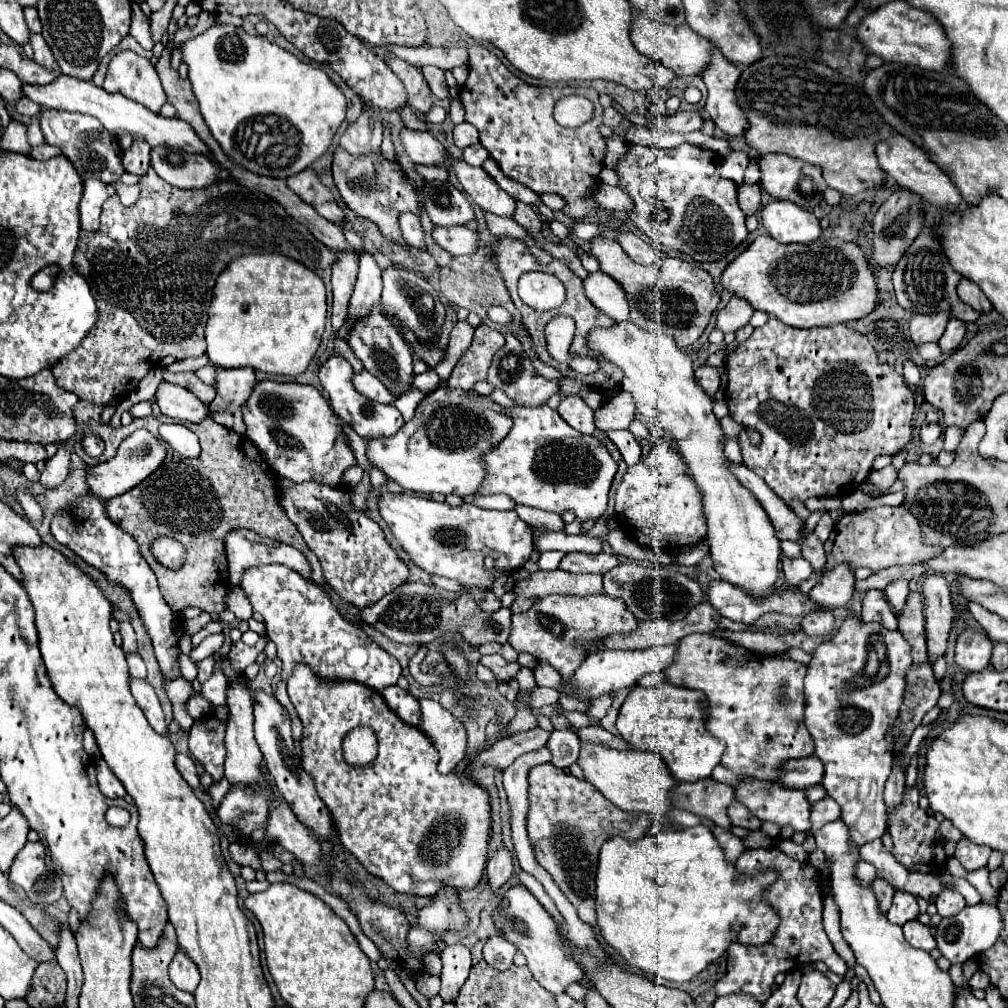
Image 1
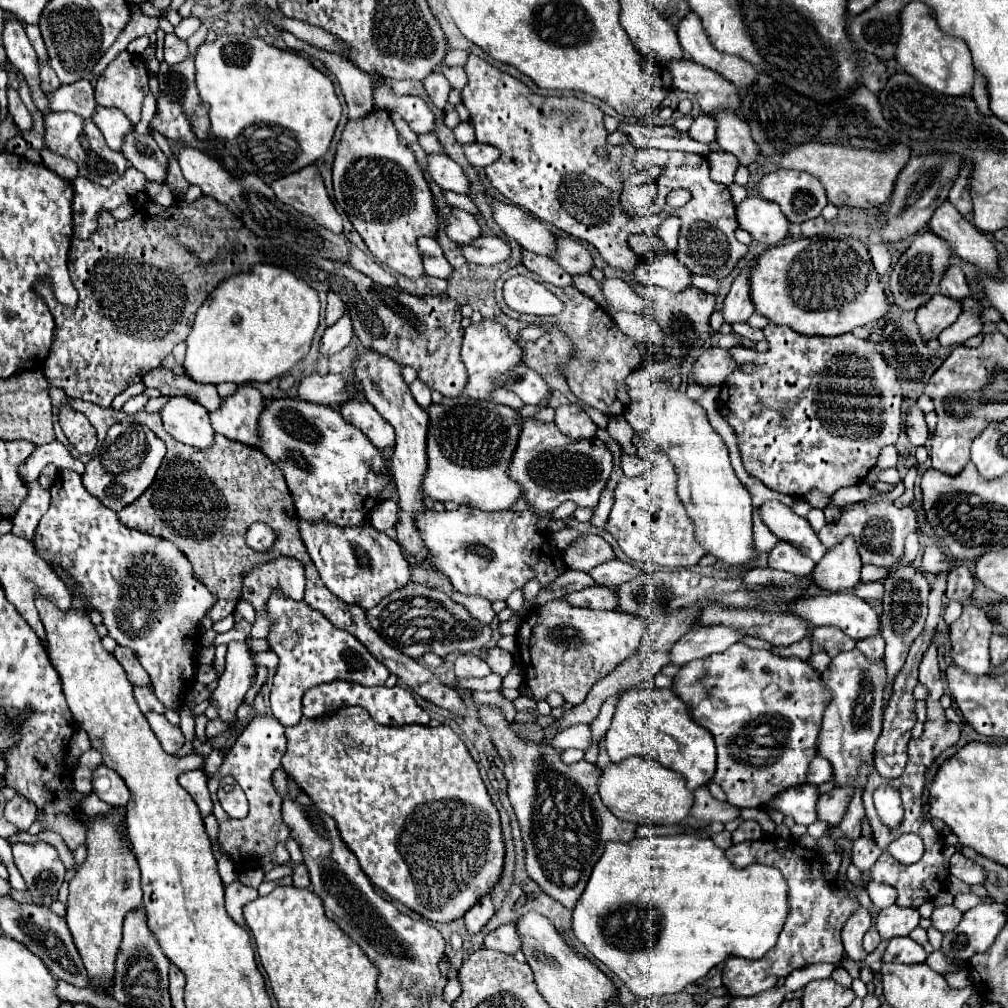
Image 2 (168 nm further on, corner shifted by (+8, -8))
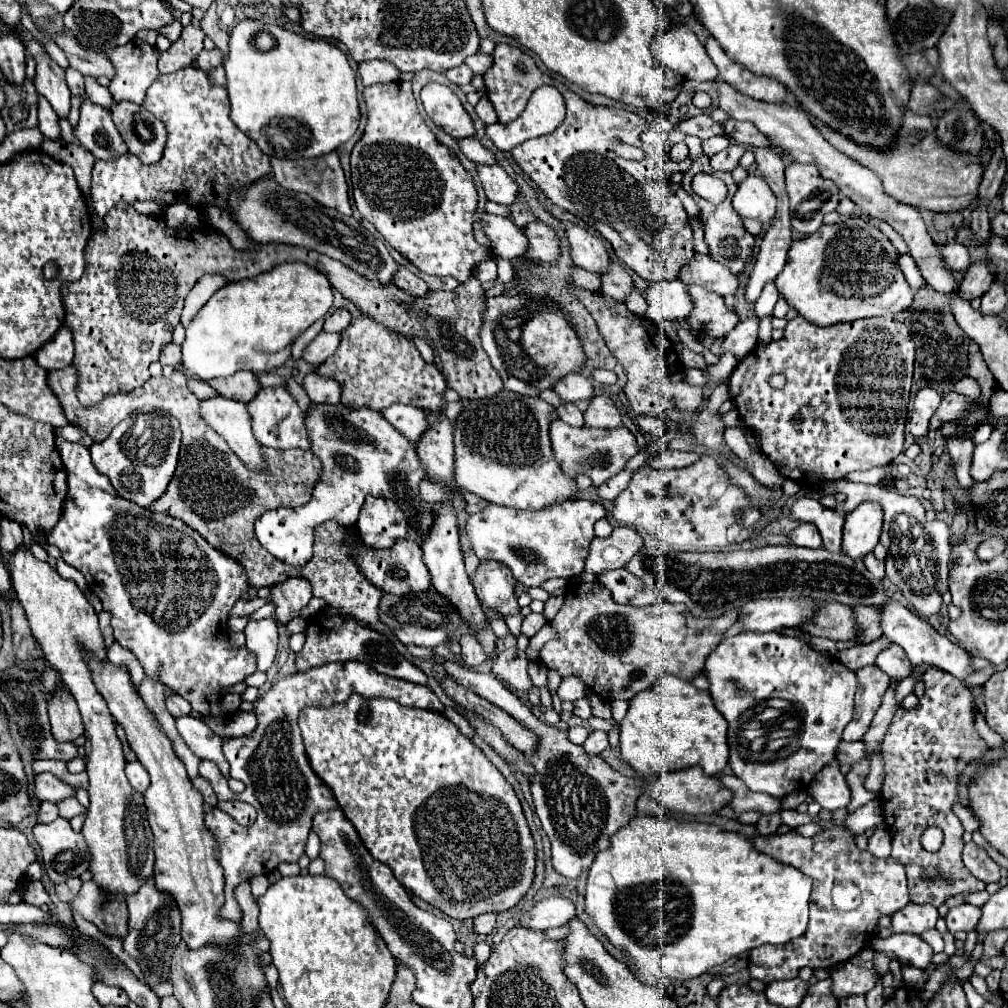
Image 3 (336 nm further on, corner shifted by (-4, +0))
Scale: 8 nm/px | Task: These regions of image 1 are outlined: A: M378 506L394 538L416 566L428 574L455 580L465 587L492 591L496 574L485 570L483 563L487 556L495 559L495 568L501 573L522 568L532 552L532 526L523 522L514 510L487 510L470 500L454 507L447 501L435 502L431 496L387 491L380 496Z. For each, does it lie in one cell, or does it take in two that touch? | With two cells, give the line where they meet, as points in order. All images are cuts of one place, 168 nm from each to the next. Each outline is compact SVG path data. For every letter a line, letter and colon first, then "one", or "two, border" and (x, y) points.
A: one

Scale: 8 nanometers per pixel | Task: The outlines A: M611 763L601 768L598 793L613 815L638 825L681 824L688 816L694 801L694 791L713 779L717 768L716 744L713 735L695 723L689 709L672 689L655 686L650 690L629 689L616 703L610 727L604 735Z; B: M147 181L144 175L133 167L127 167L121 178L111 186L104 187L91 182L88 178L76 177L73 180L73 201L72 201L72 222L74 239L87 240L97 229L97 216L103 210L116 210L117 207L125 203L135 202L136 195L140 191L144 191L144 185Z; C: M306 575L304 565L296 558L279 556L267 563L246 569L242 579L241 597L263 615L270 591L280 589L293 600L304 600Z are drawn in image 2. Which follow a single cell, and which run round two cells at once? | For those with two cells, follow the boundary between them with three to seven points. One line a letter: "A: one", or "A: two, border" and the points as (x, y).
A: two, border (611, 762), (620, 761), (630, 755), (653, 759), (675, 771), (693, 791)
B: one
C: one

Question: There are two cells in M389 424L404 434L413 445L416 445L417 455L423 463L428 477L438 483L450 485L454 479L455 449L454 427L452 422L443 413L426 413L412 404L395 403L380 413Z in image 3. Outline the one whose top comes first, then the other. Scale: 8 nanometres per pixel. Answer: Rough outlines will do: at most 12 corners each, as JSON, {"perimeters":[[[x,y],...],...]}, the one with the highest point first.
{"perimeters":[[[395,403],[380,414],[417,445],[428,413]],[[428,413],[417,455],[430,479],[450,485],[454,427]]]}

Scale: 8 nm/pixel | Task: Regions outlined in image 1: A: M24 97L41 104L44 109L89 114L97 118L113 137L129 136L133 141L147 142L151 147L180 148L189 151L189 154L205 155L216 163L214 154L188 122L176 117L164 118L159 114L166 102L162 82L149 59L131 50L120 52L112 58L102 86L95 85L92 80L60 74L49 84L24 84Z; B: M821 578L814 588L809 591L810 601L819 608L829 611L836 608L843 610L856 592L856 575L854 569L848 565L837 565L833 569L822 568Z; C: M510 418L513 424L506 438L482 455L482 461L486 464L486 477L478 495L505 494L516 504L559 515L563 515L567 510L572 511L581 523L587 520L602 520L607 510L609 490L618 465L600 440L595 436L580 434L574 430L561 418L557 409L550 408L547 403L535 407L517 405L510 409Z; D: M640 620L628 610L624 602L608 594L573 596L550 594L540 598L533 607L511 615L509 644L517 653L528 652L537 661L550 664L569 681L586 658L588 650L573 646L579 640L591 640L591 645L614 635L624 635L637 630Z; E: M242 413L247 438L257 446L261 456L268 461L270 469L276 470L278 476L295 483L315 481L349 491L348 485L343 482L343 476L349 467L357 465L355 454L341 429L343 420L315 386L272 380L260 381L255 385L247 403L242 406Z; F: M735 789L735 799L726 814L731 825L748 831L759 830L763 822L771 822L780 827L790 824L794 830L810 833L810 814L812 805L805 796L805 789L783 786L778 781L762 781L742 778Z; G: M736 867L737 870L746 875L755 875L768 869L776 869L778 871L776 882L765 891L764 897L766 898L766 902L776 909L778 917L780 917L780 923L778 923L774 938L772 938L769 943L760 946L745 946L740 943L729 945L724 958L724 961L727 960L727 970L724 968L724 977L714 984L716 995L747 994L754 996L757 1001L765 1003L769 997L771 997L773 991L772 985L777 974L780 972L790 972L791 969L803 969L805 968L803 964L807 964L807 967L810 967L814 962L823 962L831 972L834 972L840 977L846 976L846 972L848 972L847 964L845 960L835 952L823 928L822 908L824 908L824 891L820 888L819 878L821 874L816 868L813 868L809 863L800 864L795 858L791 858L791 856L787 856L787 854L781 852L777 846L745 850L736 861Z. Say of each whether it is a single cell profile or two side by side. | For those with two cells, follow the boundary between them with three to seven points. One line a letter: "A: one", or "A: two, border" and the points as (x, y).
A: two, border (101, 86), (108, 91), (122, 93), (140, 103), (146, 109), (158, 113)
B: one
C: one
D: one
E: one
F: two, border (735, 800), (740, 801), (762, 822)
G: one

